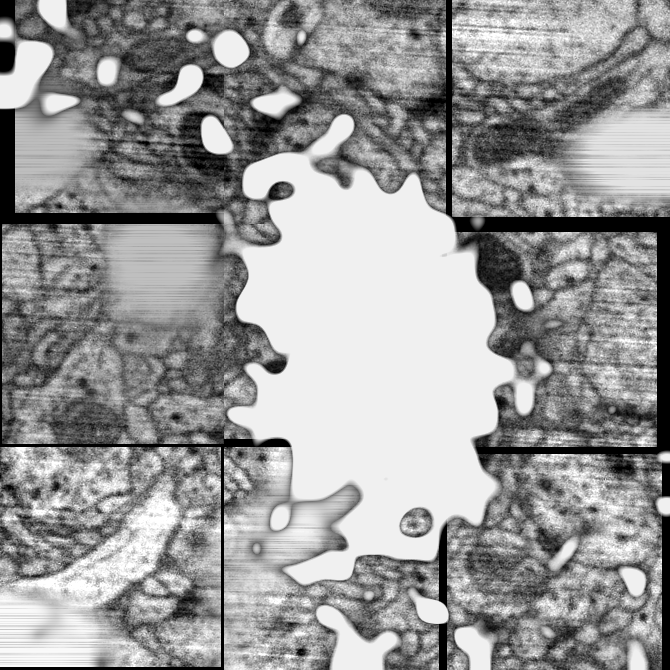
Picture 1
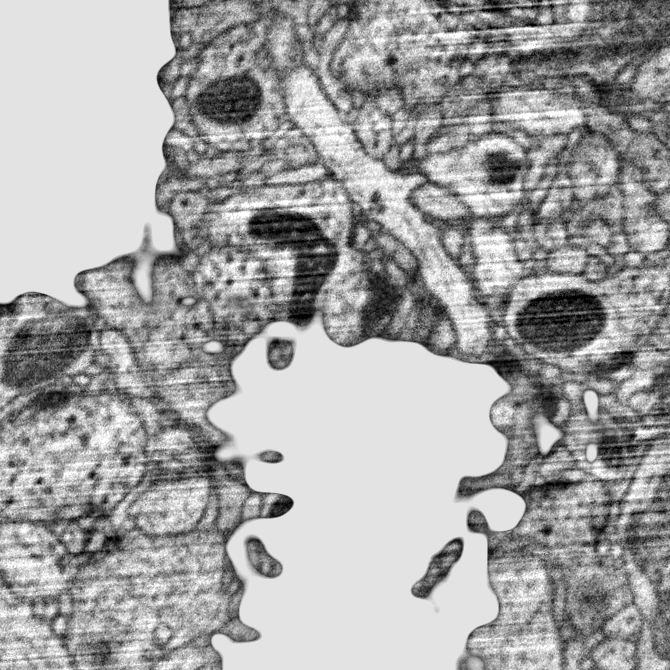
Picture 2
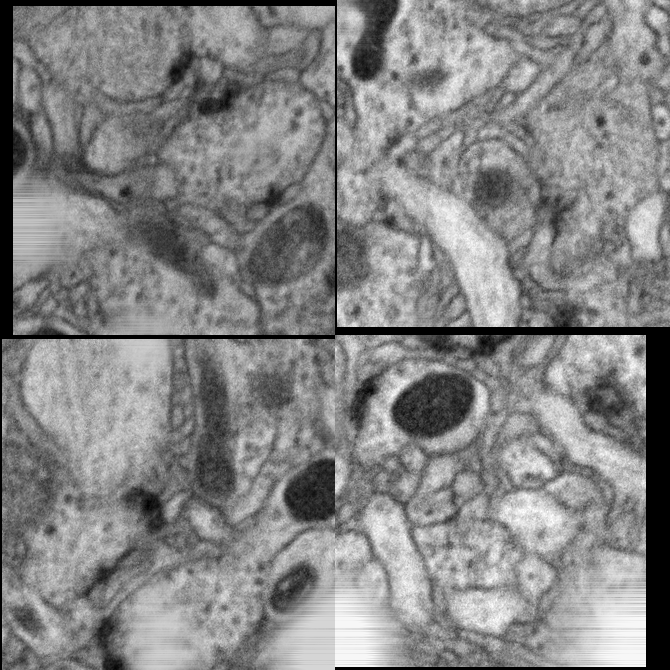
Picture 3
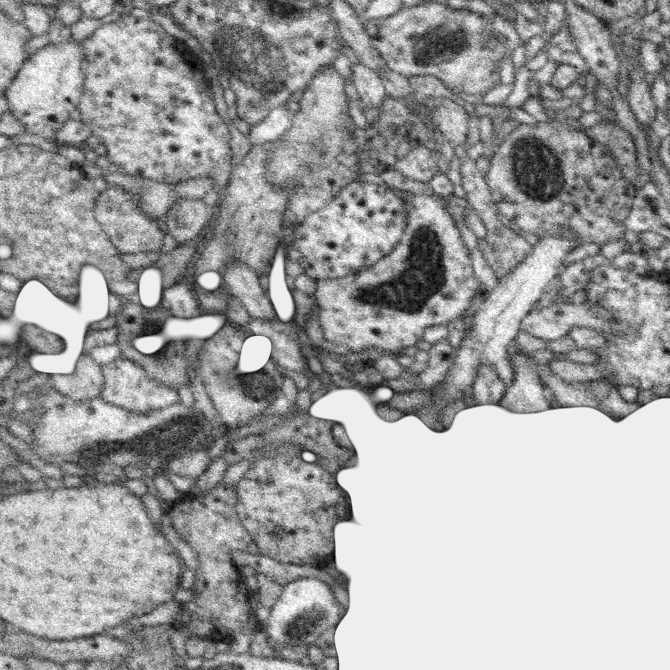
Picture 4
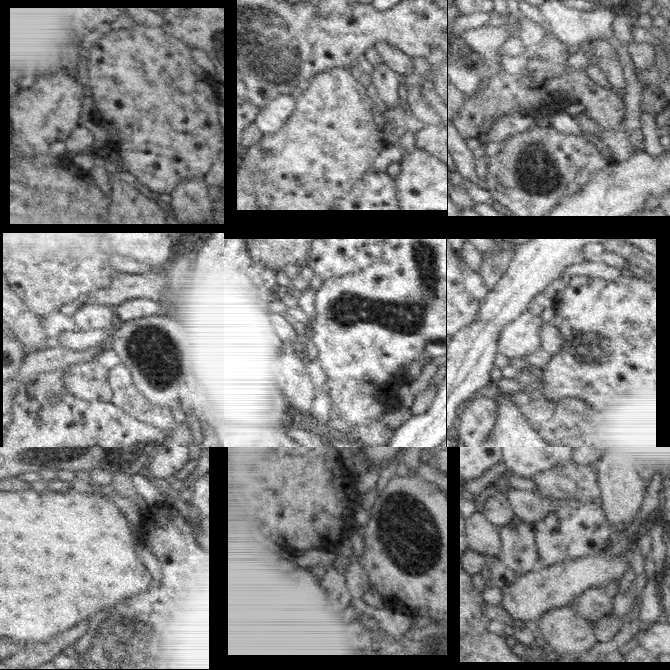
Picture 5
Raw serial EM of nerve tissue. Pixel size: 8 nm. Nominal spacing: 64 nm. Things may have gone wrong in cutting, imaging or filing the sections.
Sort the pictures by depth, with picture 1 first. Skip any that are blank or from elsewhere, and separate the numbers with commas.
1, 3, 5, 2, 4

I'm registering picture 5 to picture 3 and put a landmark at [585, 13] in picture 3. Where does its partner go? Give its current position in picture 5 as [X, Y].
[377, 73]

